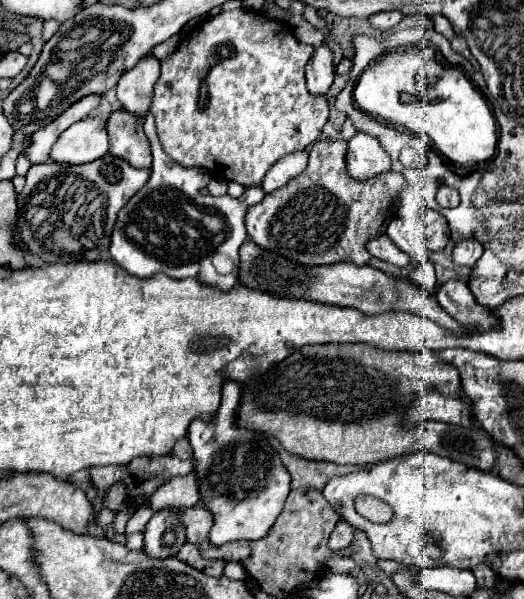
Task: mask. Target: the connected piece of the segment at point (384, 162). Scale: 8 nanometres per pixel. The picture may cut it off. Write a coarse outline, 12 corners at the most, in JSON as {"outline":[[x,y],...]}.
{"outline":[[376,136],[348,142],[346,174],[368,180],[390,172],[390,156]]}

